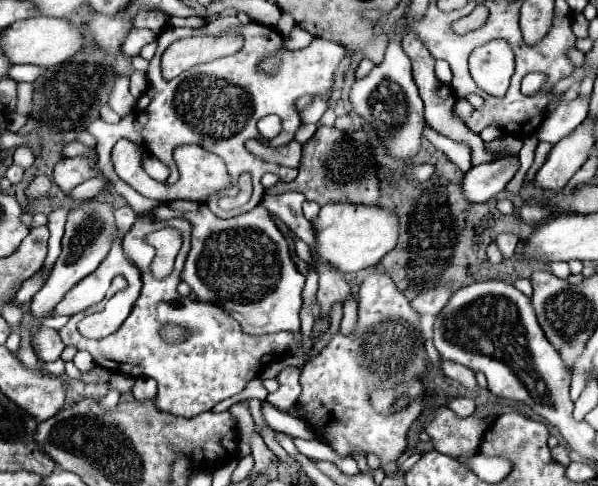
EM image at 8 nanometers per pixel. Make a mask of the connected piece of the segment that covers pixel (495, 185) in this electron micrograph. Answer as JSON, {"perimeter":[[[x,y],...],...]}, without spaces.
{"perimeter":[[[517,155],[499,157],[491,163],[477,165],[463,177],[463,183],[461,183],[463,195],[469,201],[485,203],[505,189],[505,185],[513,179],[517,169],[519,169],[519,157]]]}

